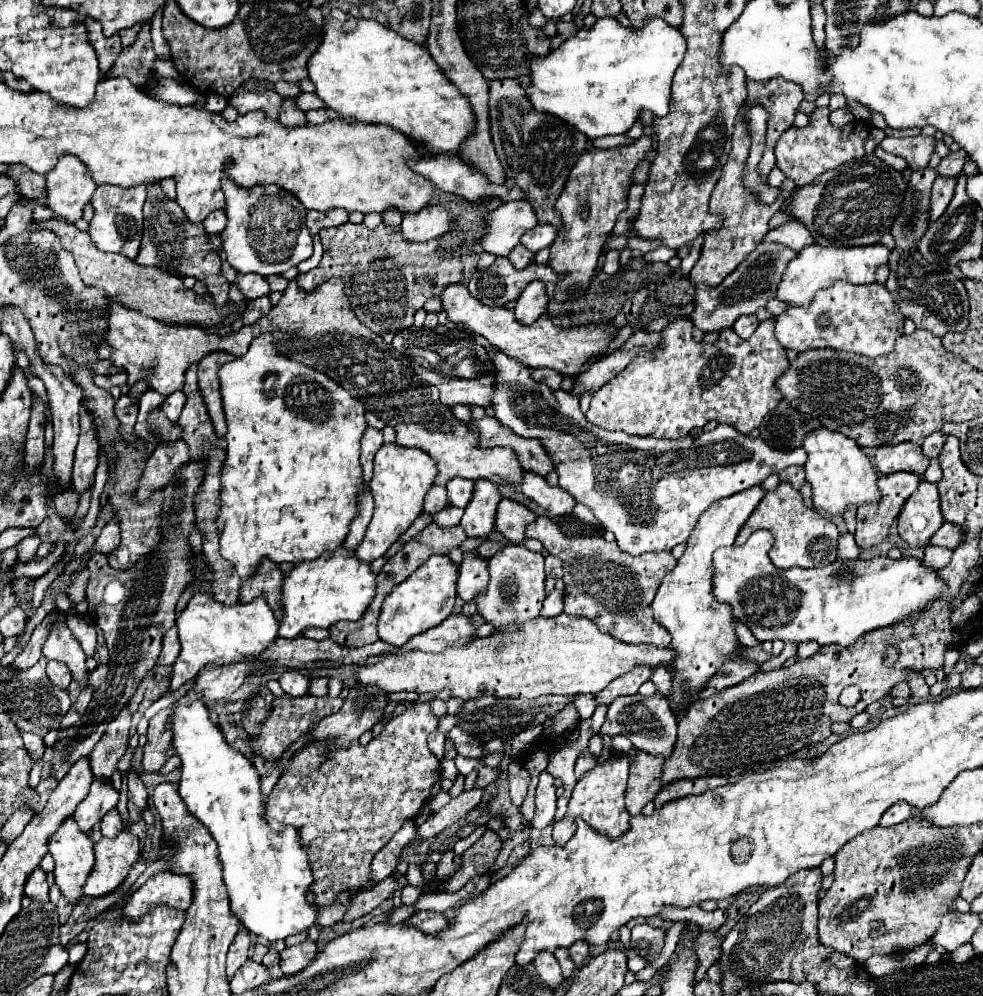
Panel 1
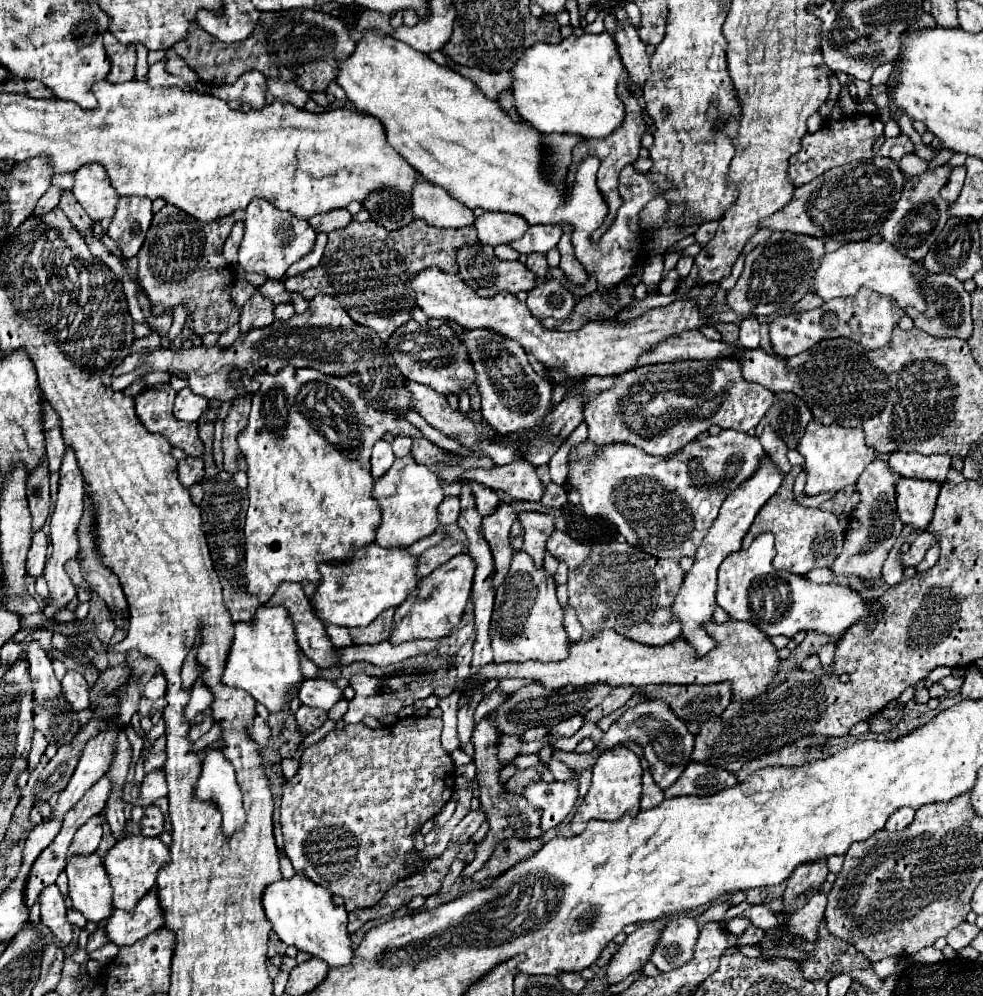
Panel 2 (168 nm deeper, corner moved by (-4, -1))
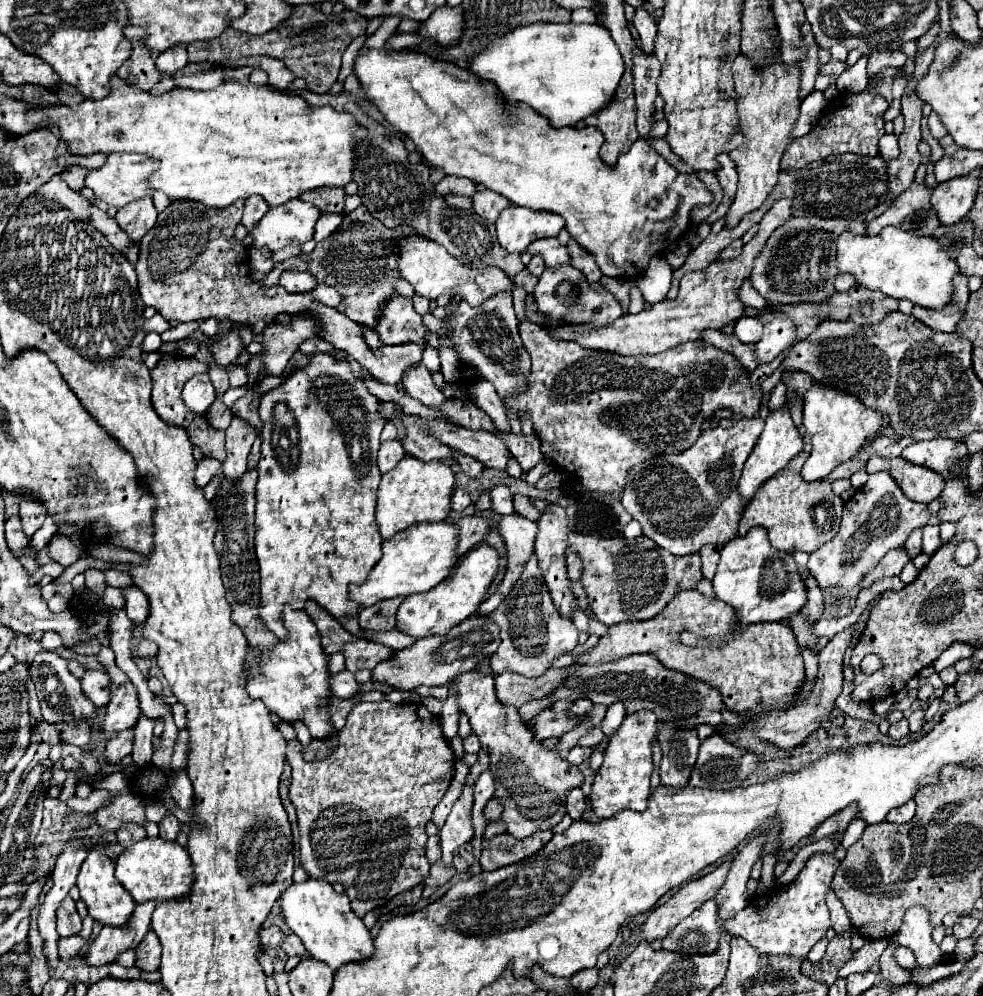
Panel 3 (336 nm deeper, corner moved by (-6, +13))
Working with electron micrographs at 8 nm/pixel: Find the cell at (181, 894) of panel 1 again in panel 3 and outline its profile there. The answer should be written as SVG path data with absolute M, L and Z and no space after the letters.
M156 902L138 904L132 916L132 924L128 928L102 926L98 938L90 944L88 952L84 954L86 964L88 966L108 966L116 962L116 958L122 952L130 948L138 948L138 944L150 930L150 916L154 908L156 908Z

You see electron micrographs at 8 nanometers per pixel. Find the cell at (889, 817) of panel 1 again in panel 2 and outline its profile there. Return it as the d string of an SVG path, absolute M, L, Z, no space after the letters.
M898 808L886 822L886 830L902 830L906 828L914 818L914 810L912 808Z

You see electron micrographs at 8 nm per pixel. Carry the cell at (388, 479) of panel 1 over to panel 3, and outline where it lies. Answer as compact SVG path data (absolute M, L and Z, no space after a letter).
M404 456L396 468L386 472L380 482L376 524L384 540L406 530L416 522L440 522L450 514L450 496L454 490L454 472L444 462L420 462Z

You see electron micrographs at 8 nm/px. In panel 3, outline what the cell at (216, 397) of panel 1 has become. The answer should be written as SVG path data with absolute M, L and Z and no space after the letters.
M232 418L232 424L226 428L226 460L222 464L222 474L236 482L248 470L248 454L256 440L256 430L240 418Z

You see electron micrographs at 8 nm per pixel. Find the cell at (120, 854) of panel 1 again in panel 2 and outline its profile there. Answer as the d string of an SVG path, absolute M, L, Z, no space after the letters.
M126 836L122 840L118 840L104 856L104 868L106 874L110 878L110 886L112 886L112 906L114 908L122 908L122 910L132 910L136 906L136 902L150 890L156 886L156 876L158 870L162 868L162 862L166 862L168 856L168 846L156 836L156 838L148 838L148 836Z

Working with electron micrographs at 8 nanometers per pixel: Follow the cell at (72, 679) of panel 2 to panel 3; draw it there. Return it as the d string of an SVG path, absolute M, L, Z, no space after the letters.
M86 670L82 678L82 690L96 706L108 704L110 686L112 686L112 680L104 670Z

